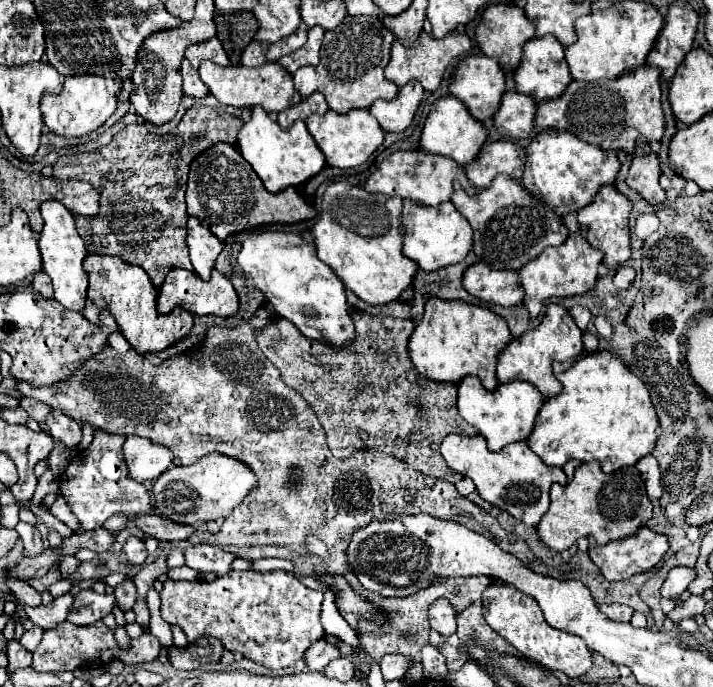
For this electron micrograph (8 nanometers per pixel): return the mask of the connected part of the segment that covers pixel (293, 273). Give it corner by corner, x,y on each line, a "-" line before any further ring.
254,227
242,241
238,265
262,291
266,301
274,305
276,313
294,323
302,335
332,345
346,345
352,341
354,323
348,313
344,285
334,271
316,257
312,241
304,241
290,231

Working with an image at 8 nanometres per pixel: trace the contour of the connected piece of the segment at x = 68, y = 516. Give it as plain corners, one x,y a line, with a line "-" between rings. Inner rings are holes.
60,493
57,494
56,501
50,507
50,511
56,518
64,522
74,533
79,533
81,531
82,526
80,522
72,511
70,511
70,508

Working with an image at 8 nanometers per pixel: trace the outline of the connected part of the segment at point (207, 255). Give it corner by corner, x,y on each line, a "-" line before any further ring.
188,217
188,235
186,243
190,249
190,259
194,265
194,271
200,275
200,279
208,281
210,271
214,269
214,261
218,253
222,251
222,243
214,233
208,229
204,221
198,221
198,217

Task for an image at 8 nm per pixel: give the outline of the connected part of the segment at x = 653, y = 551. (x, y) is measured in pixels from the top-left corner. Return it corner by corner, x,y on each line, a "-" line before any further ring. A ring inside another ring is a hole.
648,527
638,529
638,533
624,537
622,541
612,541
612,543
606,543
606,545
594,545
594,537
588,537
588,541
590,542
588,555
598,565
598,569
602,571
602,575
608,581
624,581
624,579
630,579
636,573
646,573
668,551
668,537
662,535
662,533
654,533

